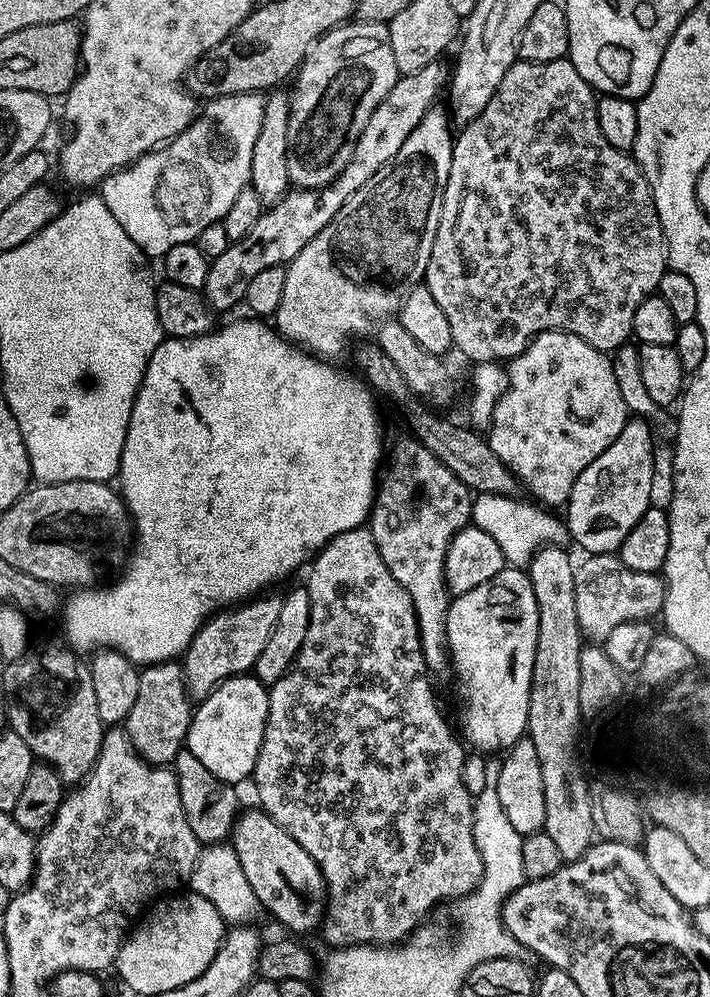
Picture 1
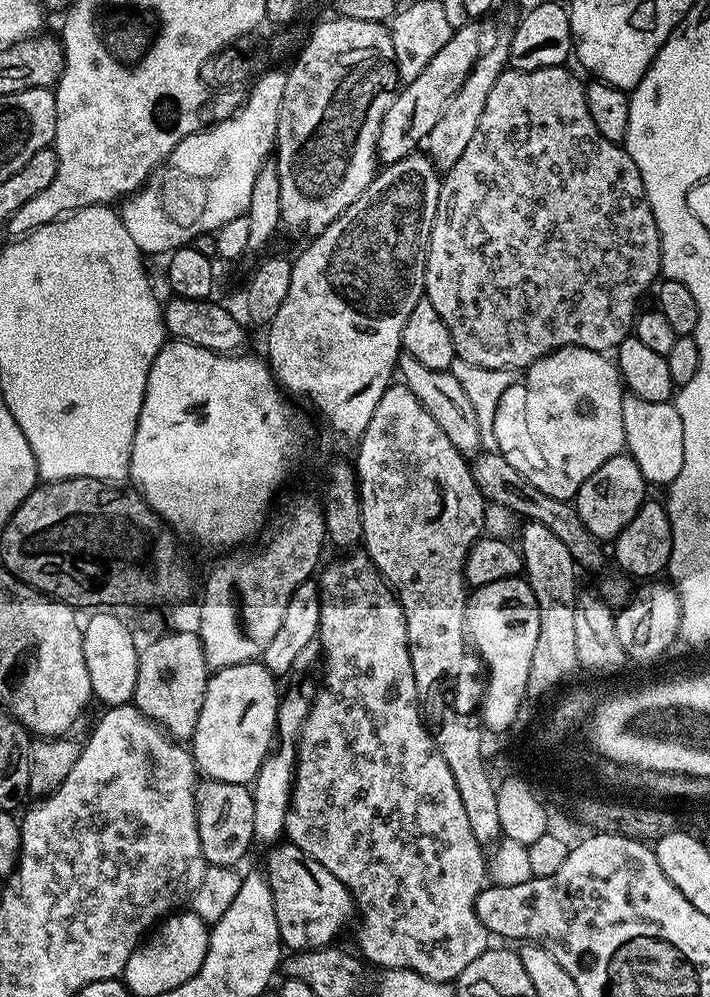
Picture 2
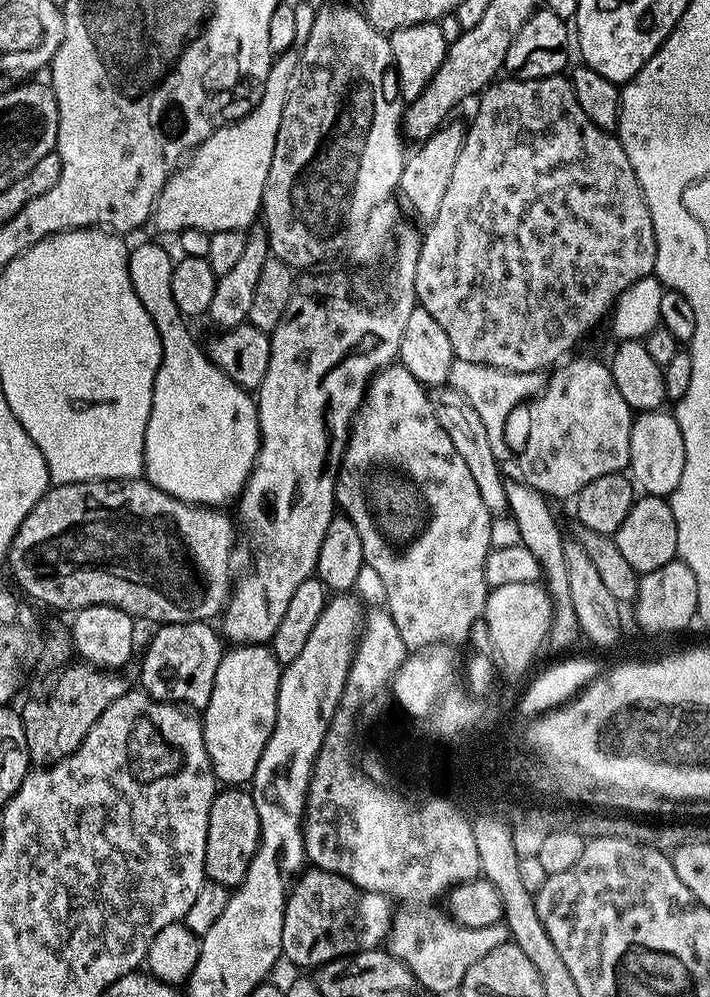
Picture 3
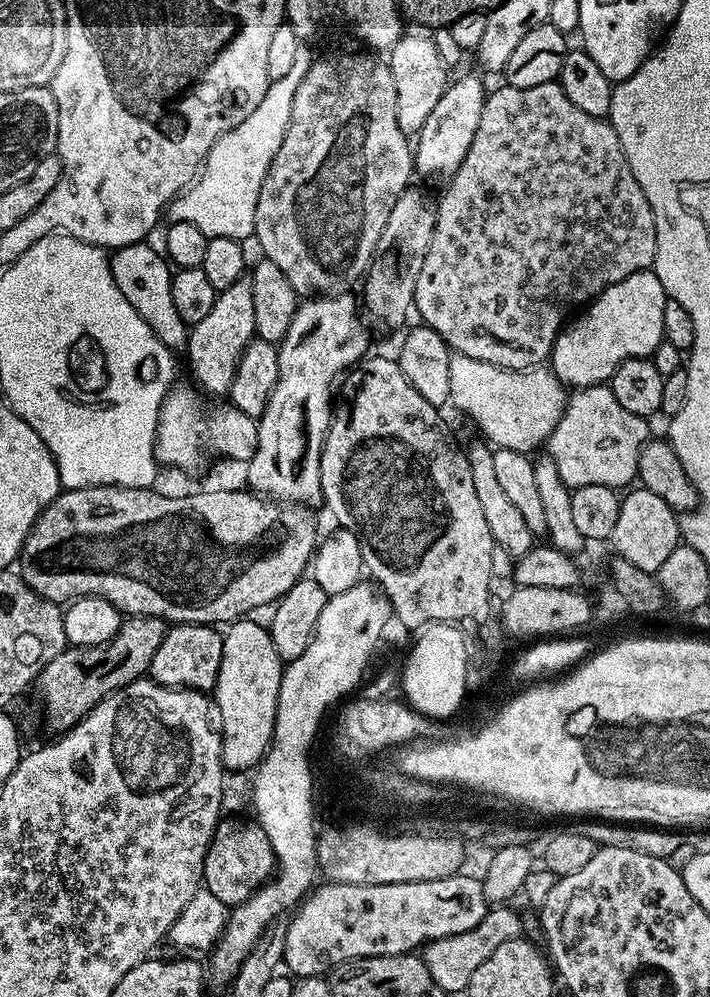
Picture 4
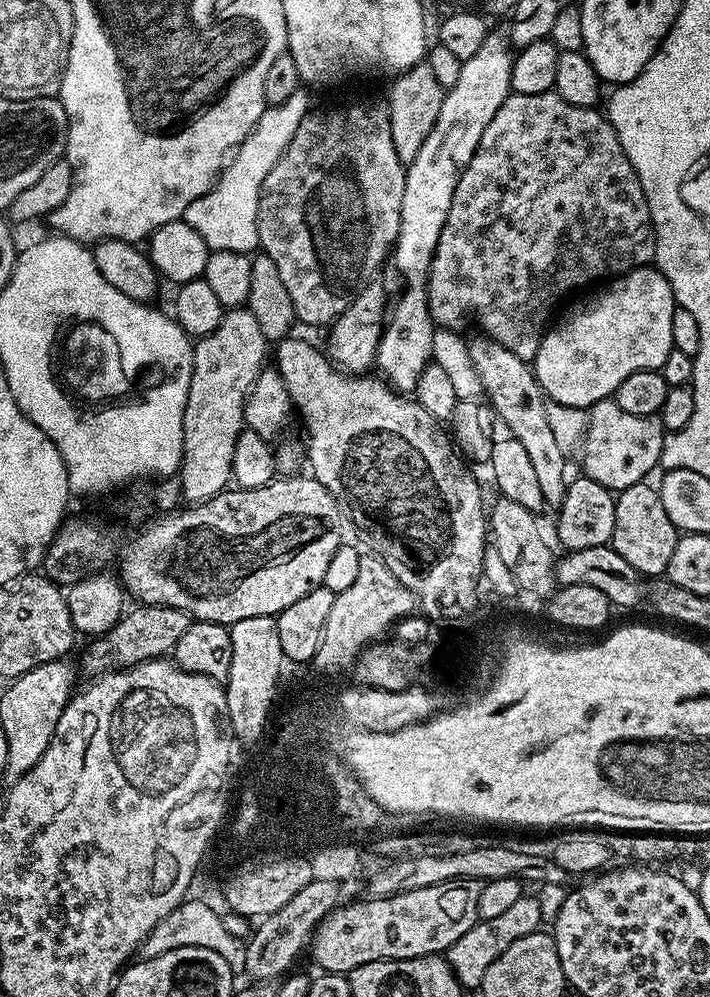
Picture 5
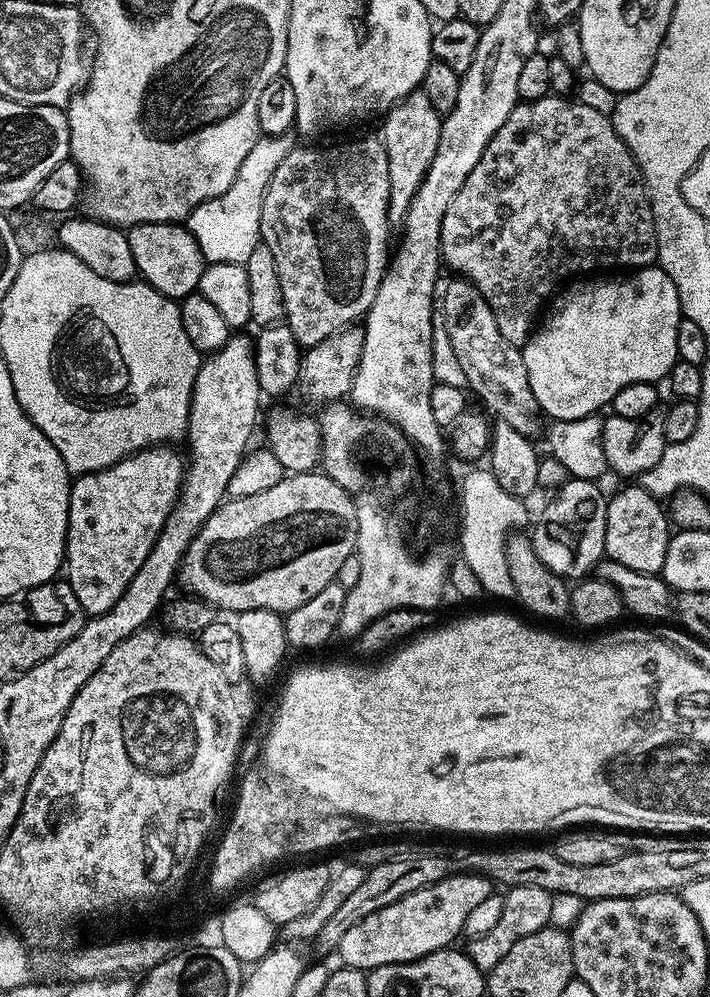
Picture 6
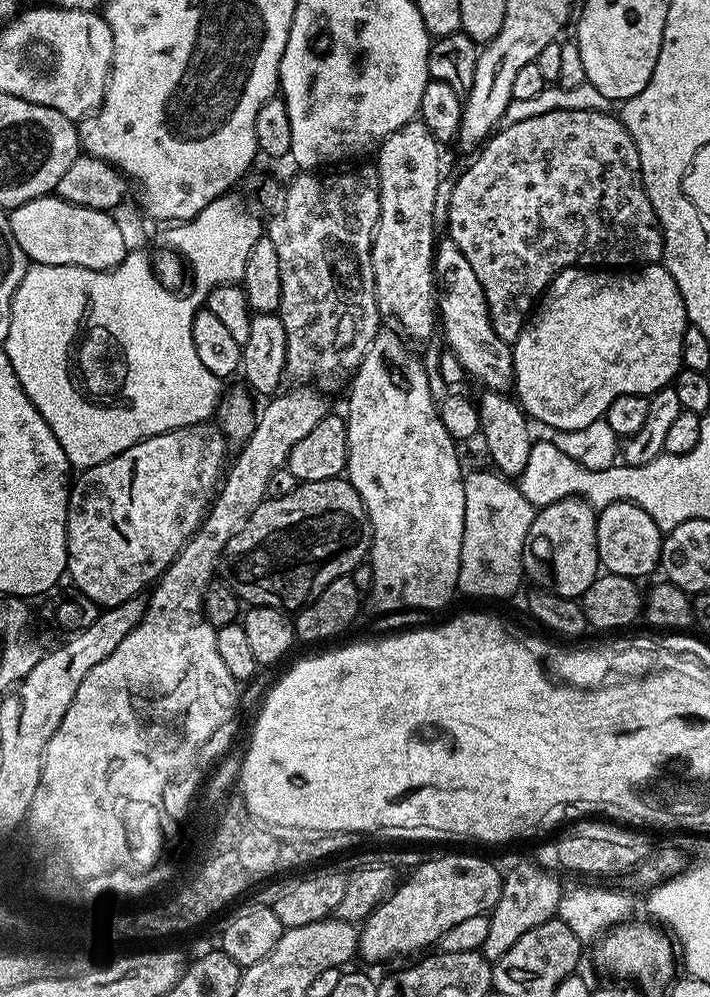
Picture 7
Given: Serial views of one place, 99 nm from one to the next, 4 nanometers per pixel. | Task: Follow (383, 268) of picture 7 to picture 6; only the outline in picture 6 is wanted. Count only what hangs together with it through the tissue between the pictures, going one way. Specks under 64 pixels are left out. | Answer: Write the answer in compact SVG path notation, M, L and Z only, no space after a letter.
M417 90L388 109L383 120L382 139L390 166L388 223L400 226L403 225L414 194L418 194L418 186L422 186L426 170L430 170L430 162L434 162L434 150L438 150L442 117L438 114L438 110L434 110L430 98L426 98L424 91Z

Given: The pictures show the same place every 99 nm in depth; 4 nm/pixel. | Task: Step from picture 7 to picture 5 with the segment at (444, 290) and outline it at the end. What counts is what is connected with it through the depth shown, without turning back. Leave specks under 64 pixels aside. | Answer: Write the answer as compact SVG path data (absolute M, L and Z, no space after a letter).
M476 334L473 340L467 341L467 346L487 403L491 405L499 423L508 427L507 435L522 442L526 449L526 455L529 456L538 477L545 505L552 510L559 509L560 503L568 494L570 480L569 477L564 477L564 471L568 468L569 457L558 446L554 432L550 430L548 404L536 380L535 371L530 367L529 361L518 358L518 354L510 354L506 346L489 336Z

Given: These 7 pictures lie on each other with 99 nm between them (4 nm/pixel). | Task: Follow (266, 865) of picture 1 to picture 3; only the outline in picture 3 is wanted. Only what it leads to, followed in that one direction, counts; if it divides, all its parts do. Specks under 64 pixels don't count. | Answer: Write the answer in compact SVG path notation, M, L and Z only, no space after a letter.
M312 866L300 873L291 885L284 907L282 922L282 956L285 961L297 964L300 970L315 970L339 956L353 956L356 952L371 952L387 941L392 928L393 901L380 892L362 890L346 878Z

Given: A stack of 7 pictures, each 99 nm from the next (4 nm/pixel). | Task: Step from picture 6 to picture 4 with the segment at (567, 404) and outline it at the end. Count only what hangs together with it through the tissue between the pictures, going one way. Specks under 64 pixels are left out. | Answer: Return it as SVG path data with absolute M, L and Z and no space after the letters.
M651 270L635 272L630 278L622 278L622 282L614 282L614 286L606 286L602 294L560 329L550 357L552 372L569 389L579 390L611 381L614 370L630 358L651 357L664 340L662 317L667 301L662 282Z

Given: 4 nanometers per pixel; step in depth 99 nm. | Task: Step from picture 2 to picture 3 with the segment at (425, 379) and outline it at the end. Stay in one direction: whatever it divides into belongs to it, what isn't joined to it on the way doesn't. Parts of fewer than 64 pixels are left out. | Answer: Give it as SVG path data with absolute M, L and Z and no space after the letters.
M451 386L433 388L429 391L428 397L430 406L434 406L434 418L438 418L438 426L446 430L450 442L454 442L458 454L462 454L462 458L466 461L474 482L478 482L478 494L482 494L482 503L486 505L486 510L496 518L500 518L502 514L505 515L508 512L508 503L504 485L505 477L500 476L502 464L494 458L489 443L490 436L486 434L482 419L478 418L474 406L470 406L470 402L466 402L466 398L462 398L462 394L458 394L458 390L454 390Z

